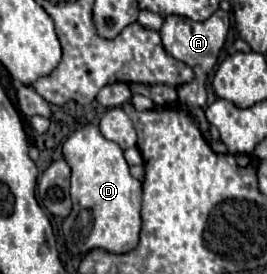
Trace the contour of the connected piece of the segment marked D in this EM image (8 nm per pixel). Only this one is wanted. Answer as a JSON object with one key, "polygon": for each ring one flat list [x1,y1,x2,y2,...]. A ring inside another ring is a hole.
{"polygon":[[86,125,64,143,64,159,72,169,72,213,62,221,66,247,74,255,86,255,92,249,124,253,136,249,140,241,140,203,142,183,130,175,122,149,104,139,98,127]]}

